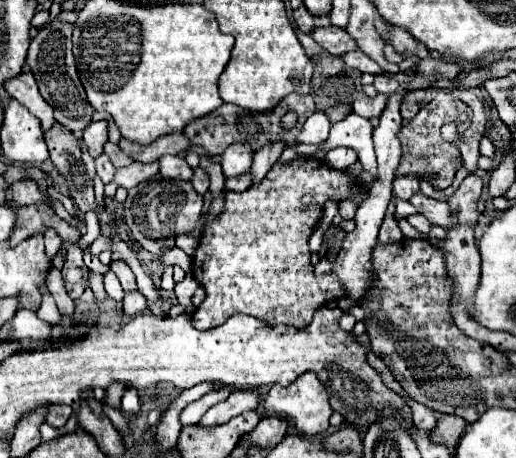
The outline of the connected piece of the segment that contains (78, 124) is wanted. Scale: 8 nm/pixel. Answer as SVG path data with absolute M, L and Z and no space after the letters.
M55 17L49 25L39 29L37 37L29 45L27 53L27 65L31 67L31 73L35 75L35 81L39 85L41 97L53 107L55 111L55 121L63 123L67 129L79 133L91 123L93 107L87 103L83 85L79 81L79 73L75 67L75 59L71 53L71 33L73 33L73 23L63 21L61 17Z

